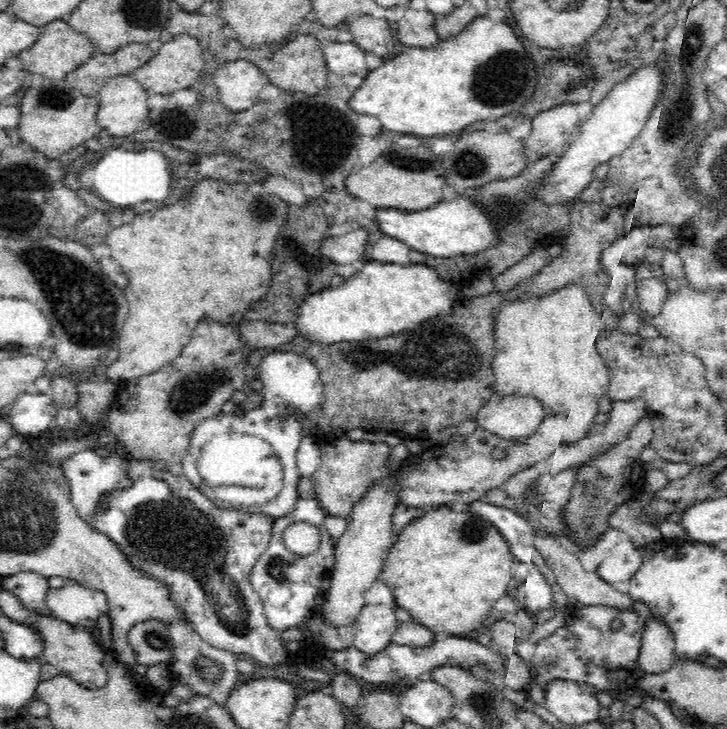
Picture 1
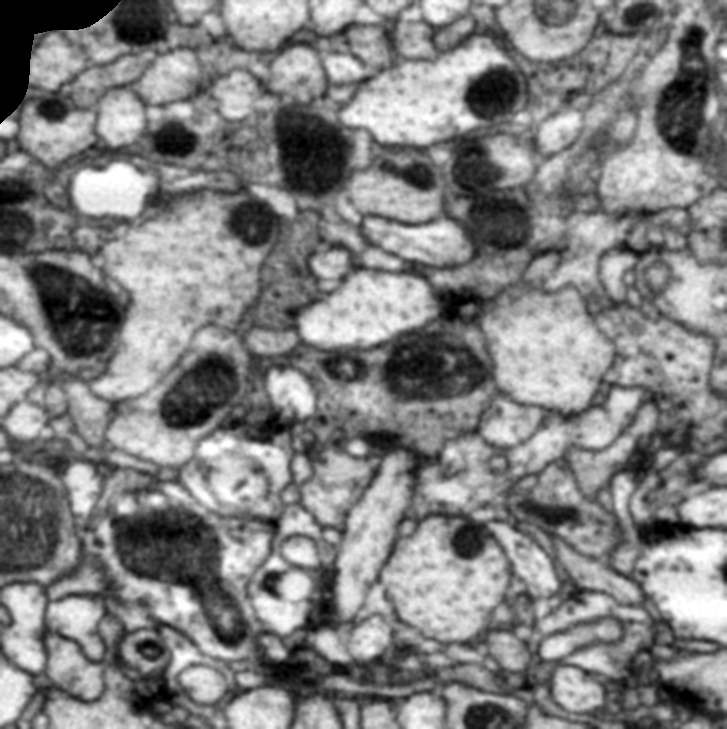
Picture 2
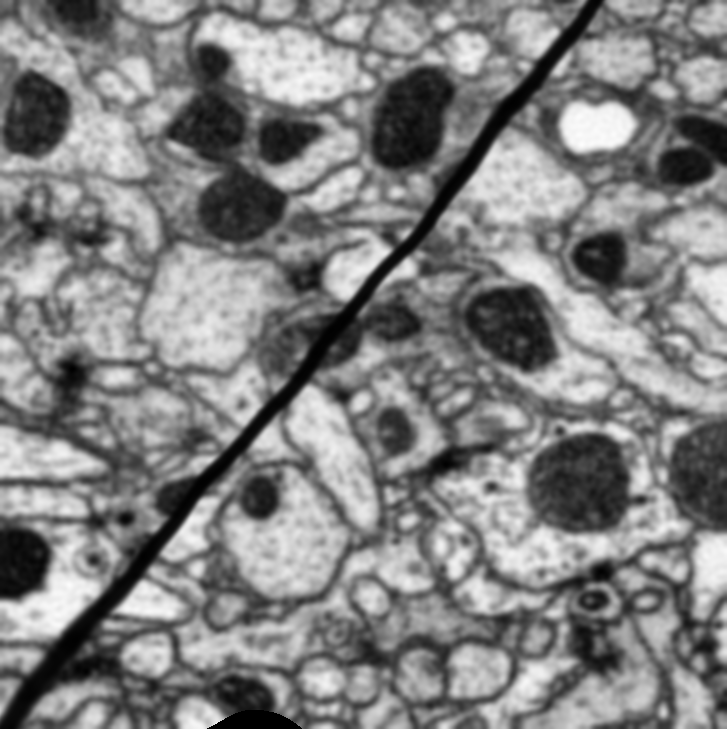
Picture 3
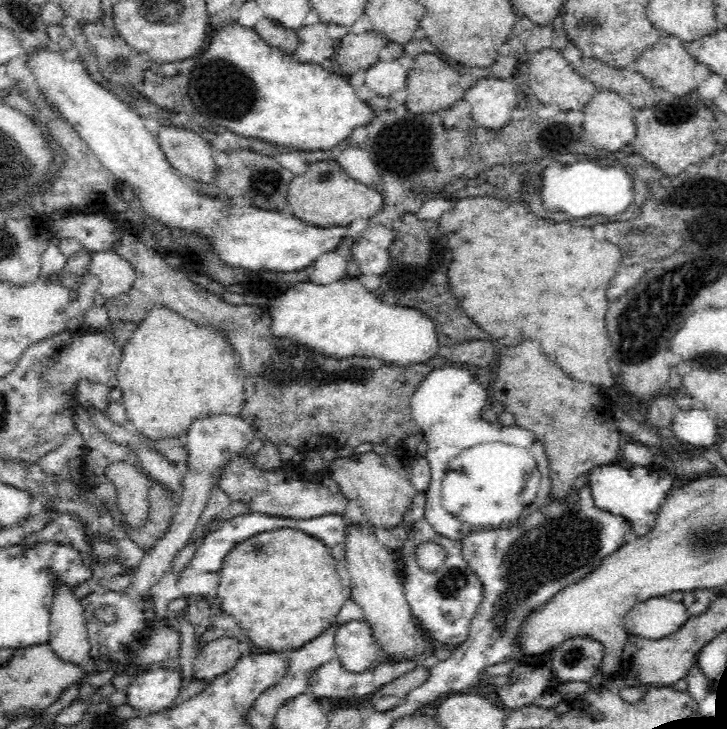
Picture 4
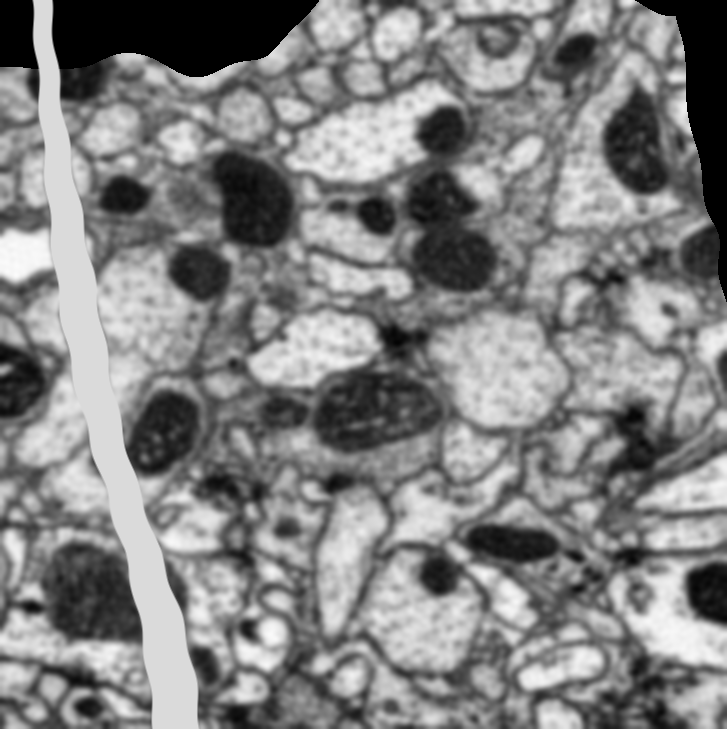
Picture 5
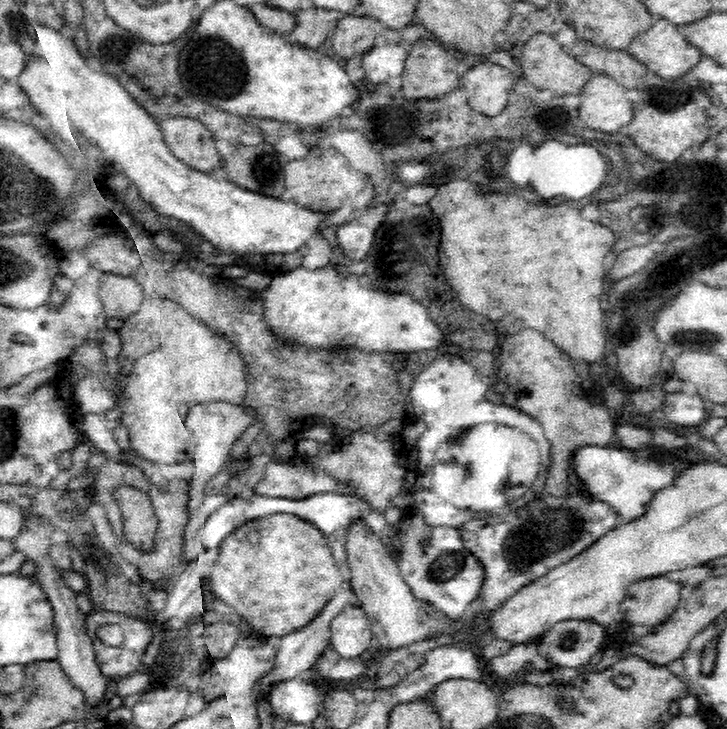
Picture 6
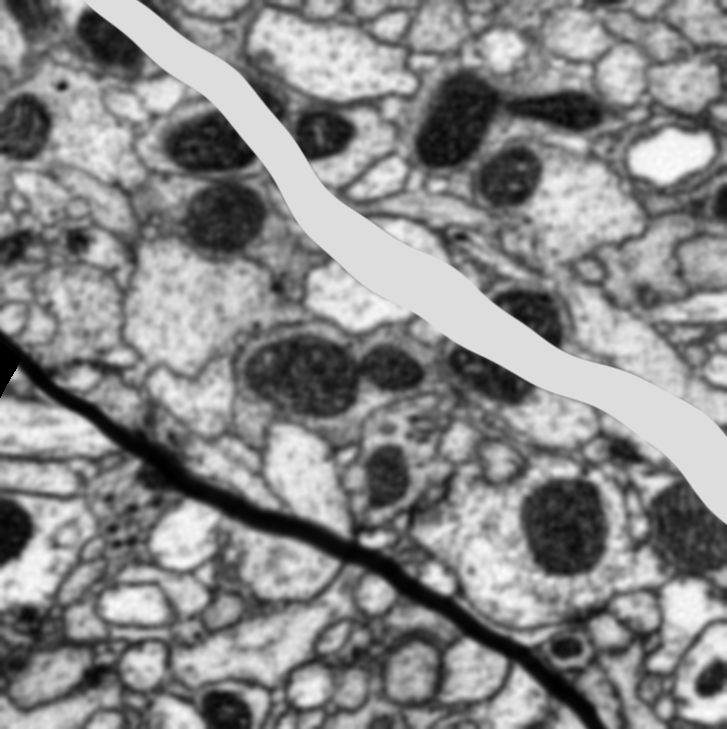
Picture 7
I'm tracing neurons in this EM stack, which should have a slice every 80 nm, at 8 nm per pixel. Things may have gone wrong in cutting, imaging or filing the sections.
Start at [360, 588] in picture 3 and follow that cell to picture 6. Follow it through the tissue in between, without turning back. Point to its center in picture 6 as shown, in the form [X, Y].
[351, 632]

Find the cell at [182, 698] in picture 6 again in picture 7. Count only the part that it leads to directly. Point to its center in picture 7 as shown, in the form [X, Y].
[142, 669]

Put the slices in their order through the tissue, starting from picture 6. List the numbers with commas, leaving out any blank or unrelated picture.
6, 4, 1, 2, 5, 3, 7

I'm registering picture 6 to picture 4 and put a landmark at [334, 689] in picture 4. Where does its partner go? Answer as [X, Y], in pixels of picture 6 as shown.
[329, 671]

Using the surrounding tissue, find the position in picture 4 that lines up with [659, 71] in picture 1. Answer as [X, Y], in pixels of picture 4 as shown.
[71, 84]

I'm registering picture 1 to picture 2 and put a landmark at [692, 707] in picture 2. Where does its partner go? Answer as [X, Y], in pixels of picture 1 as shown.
[688, 720]

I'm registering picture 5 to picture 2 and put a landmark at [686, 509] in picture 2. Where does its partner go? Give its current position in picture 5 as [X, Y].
[655, 536]

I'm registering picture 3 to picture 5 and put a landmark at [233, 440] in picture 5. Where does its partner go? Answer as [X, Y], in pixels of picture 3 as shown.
[439, 347]

